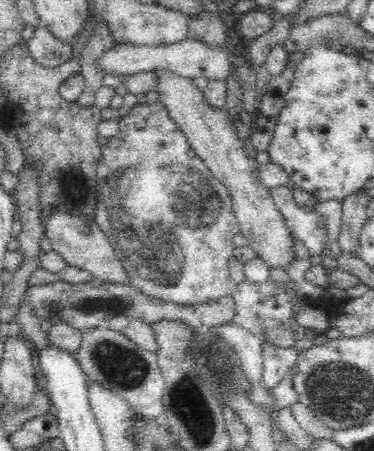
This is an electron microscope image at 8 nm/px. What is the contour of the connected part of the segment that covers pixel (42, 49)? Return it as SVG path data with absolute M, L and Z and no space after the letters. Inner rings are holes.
M43 25L35 28L27 44L31 57L45 67L57 67L76 56L71 46L63 44Z

